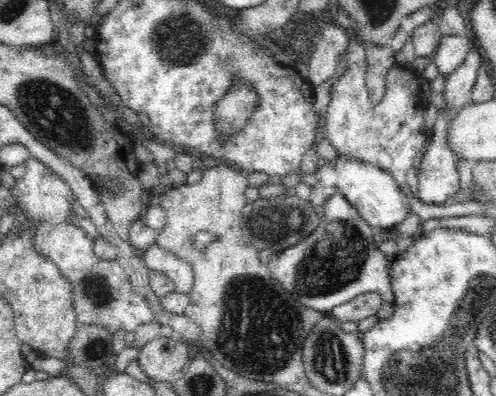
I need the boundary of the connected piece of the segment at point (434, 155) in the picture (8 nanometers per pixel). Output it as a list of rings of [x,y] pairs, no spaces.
[[[438,110],[436,122],[430,129],[426,151],[416,170],[418,194],[415,198],[426,204],[444,204],[459,192],[457,162],[446,139],[449,120],[443,110]]]

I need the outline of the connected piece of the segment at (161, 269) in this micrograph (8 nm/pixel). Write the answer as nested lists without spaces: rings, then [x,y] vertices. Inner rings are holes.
[[[154,241],[145,251],[139,253],[142,262],[151,273],[164,274],[174,281],[175,290],[188,295],[193,287],[193,268],[173,252],[164,250]]]

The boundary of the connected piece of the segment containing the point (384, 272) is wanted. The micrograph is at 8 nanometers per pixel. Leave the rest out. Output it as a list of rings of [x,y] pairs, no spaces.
[[[339,191],[326,198],[320,213],[320,224],[312,234],[300,240],[298,244],[284,248],[280,252],[274,252],[270,256],[268,266],[271,276],[274,277],[296,301],[306,308],[312,308],[324,314],[332,311],[332,308],[341,306],[366,292],[377,292],[383,302],[390,307],[394,306],[395,297],[390,284],[390,271],[386,263],[386,255],[374,247],[373,236],[376,229],[368,224]]]

